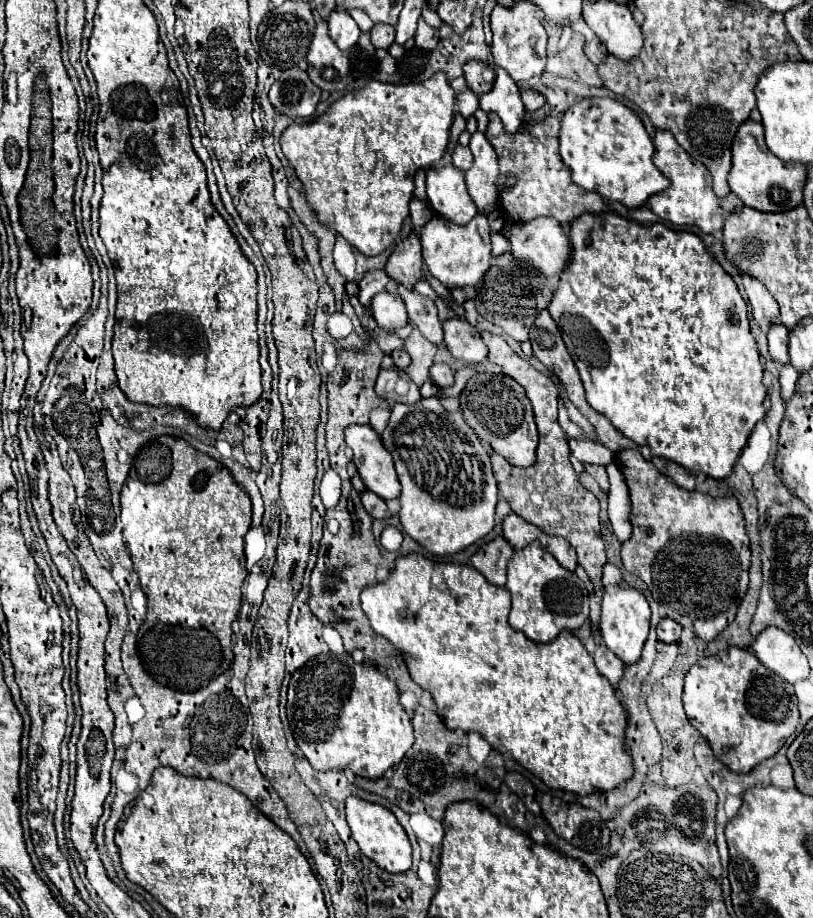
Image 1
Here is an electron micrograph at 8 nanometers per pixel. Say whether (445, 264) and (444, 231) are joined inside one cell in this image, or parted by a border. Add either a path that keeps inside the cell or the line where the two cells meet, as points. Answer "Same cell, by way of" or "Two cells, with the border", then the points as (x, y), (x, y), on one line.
Same cell, by way of (445, 248)

